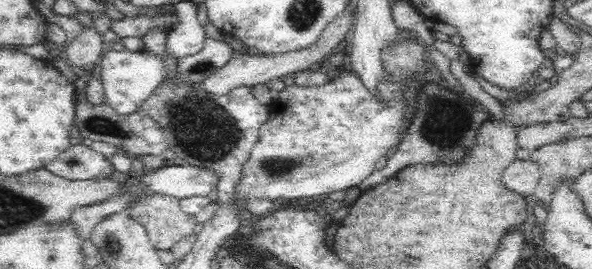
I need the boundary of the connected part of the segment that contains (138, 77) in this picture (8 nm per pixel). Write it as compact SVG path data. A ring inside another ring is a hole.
M108 46L99 62L99 74L104 86L105 102L109 103L117 114L131 114L138 111L141 102L145 102L149 94L159 86L164 76L164 66L162 60L158 60L155 55L131 52L127 49L115 51Z

